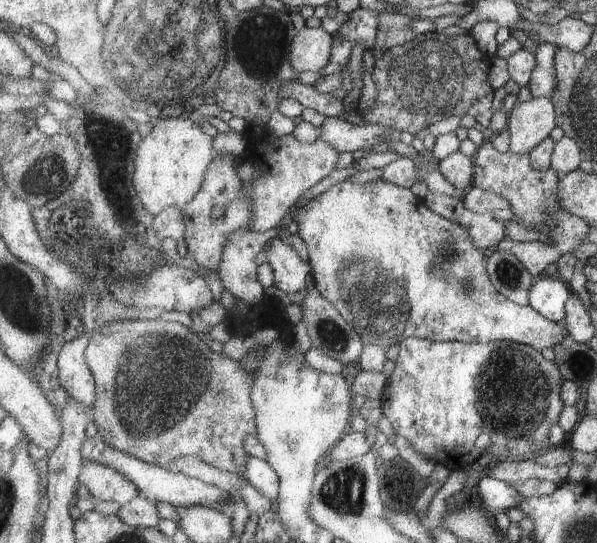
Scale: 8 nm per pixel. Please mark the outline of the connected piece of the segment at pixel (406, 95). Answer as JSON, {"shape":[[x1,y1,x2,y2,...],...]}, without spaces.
{"shape":[[441,32,416,35,408,43,393,47,375,58,372,77,378,84,378,101,375,102,375,108,360,115,366,123,383,124,397,133,409,131,413,136,421,136,428,132,428,127,451,114,459,117,466,114,472,115,484,129,489,129,491,116,495,114,493,111,494,89,489,83,492,60,493,58,478,48,471,32,452,37,445,37]]}

